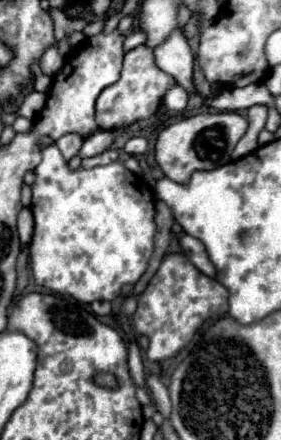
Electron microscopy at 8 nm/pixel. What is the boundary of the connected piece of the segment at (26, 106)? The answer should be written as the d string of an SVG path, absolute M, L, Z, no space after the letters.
M35 90L28 93L18 109L16 116L27 117L28 119L34 120L38 117L41 110L44 108L47 101L47 93L37 92Z

